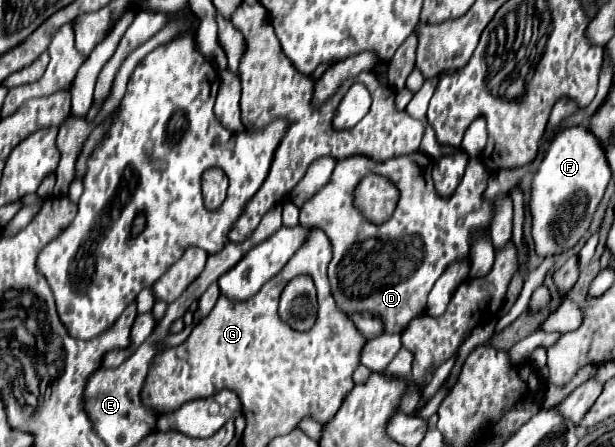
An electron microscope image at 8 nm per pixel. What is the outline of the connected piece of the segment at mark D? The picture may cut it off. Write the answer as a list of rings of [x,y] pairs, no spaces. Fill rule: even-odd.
[[[417,151],[377,163],[365,155],[337,161],[329,183],[303,203],[299,223],[305,229],[319,227],[333,245],[329,283],[337,307],[347,313],[373,313],[383,323],[383,333],[401,333],[407,323],[425,311],[427,295],[445,267],[469,255],[471,233],[489,227],[493,207],[483,199],[489,171],[479,159],[469,159],[463,181],[451,197],[439,197],[431,179],[433,161]],[[370,173],[383,175],[399,187],[399,203],[393,217],[381,225],[369,223],[351,201],[355,185]]]

